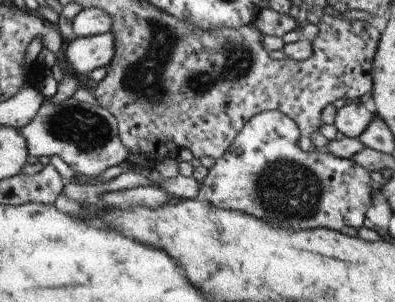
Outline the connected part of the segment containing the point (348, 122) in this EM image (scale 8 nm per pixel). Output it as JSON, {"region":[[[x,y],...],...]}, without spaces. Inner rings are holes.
{"region":[[[360,102],[345,104],[337,110],[333,125],[345,137],[359,137],[375,116],[375,112],[368,111]]]}

